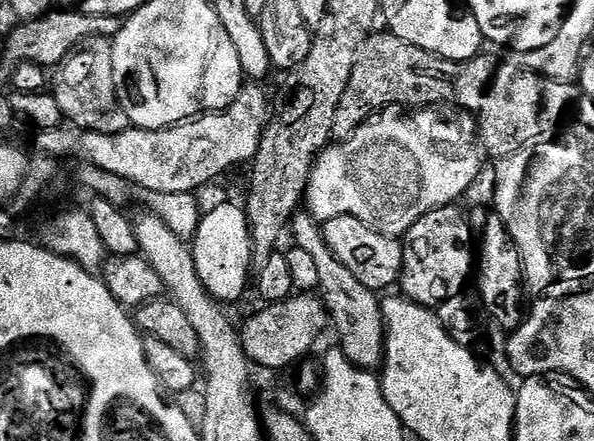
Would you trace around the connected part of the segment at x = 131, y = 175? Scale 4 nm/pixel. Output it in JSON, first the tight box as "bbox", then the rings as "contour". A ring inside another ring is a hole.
{"bbox":[34,86,269,195],"contour":[[[244,86],[224,111],[204,113],[175,127],[145,129],[132,125],[126,131],[112,135],[86,131],[74,125],[40,130],[35,135],[34,150],[52,160],[83,159],[79,161],[113,173],[135,189],[189,195],[225,174],[229,167],[238,163],[250,164],[255,158],[269,118],[269,99],[267,103],[267,95],[259,87],[262,86]]]}

